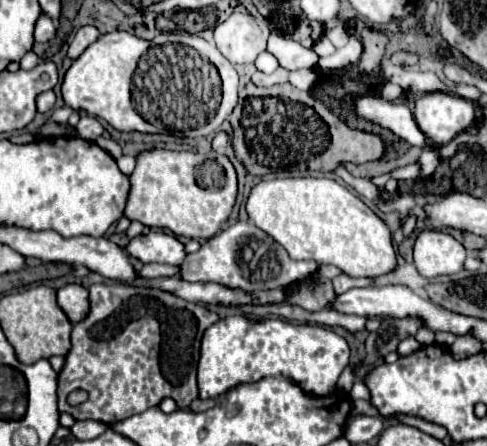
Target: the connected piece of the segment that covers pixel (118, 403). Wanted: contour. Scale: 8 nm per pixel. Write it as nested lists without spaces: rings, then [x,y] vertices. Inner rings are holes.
[[[123,283],[113,285],[91,285],[91,311],[87,319],[73,325],[71,331],[71,351],[65,357],[65,365],[59,373],[59,411],[69,413],[75,419],[93,419],[107,425],[123,421],[131,415],[143,413],[149,407],[159,405],[165,397],[175,399],[181,409],[187,409],[197,393],[197,361],[199,345],[205,329],[219,321],[215,311],[209,311],[205,305],[189,303],[171,293],[157,289],[137,289]],[[73,389],[85,389],[89,399],[79,407],[67,403],[67,395]]]

